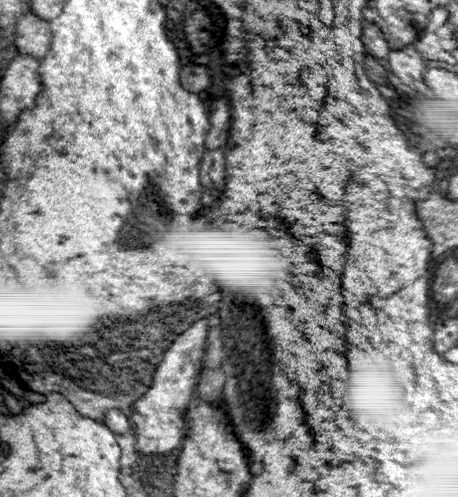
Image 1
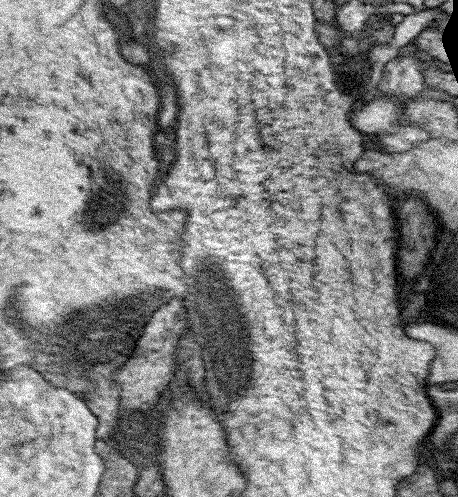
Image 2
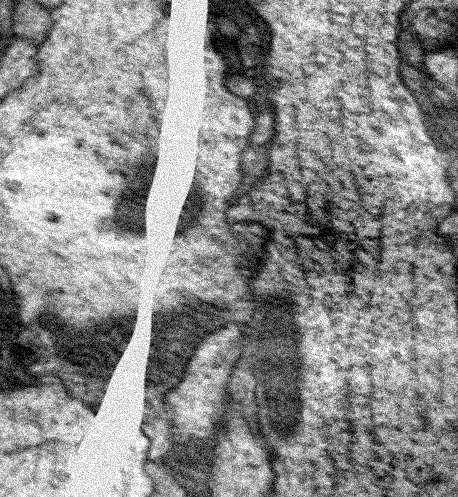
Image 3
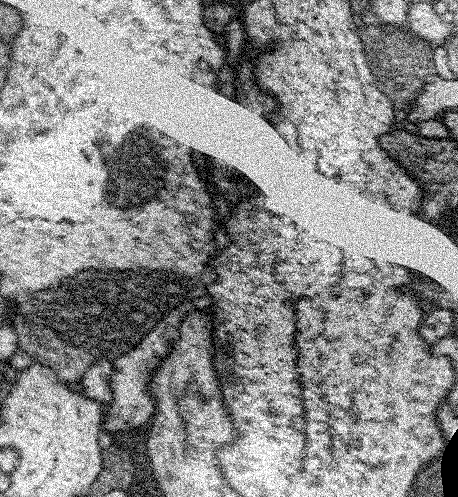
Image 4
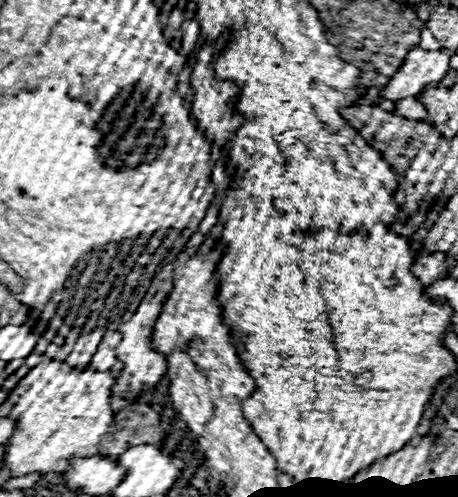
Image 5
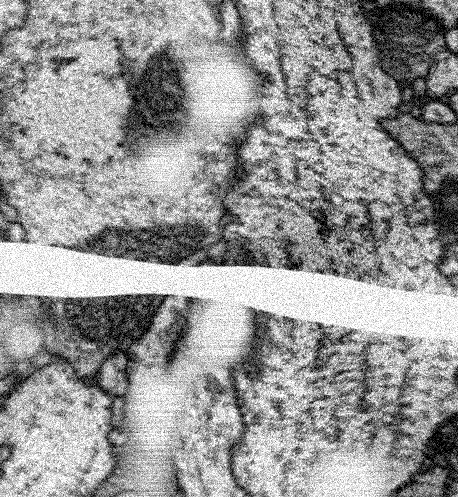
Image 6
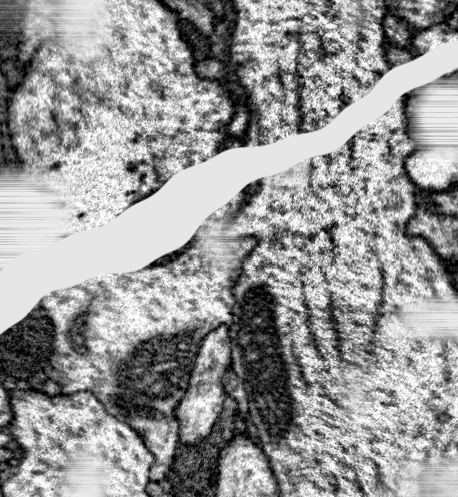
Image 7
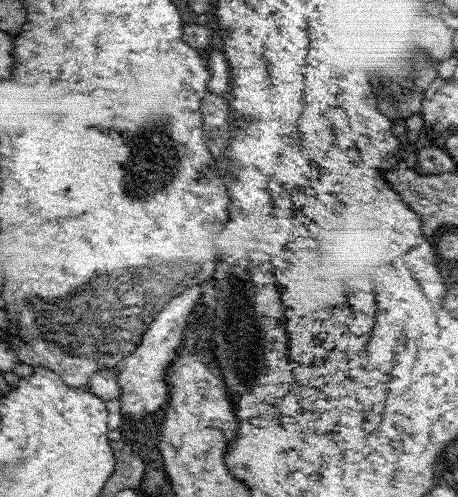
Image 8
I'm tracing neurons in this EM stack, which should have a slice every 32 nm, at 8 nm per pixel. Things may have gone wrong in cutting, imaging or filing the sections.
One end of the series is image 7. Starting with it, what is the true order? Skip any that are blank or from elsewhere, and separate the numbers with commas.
7, 2, 3, 1, 8, 6, 4, 5

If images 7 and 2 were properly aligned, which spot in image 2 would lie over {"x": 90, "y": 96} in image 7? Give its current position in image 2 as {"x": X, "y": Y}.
{"x": 21, "y": 102}

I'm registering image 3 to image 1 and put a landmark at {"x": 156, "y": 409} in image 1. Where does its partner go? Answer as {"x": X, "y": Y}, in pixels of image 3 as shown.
{"x": 188, "y": 400}

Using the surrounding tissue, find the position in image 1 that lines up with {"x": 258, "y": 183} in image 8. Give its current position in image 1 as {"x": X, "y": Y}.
{"x": 254, "y": 224}

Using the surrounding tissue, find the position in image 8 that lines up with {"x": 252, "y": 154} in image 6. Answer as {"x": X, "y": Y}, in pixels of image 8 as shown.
{"x": 247, "y": 198}

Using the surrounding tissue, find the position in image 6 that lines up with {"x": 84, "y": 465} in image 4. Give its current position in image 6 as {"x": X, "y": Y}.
{"x": 89, "y": 461}

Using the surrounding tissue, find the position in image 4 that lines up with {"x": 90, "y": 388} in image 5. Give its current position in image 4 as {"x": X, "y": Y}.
{"x": 82, "y": 418}

